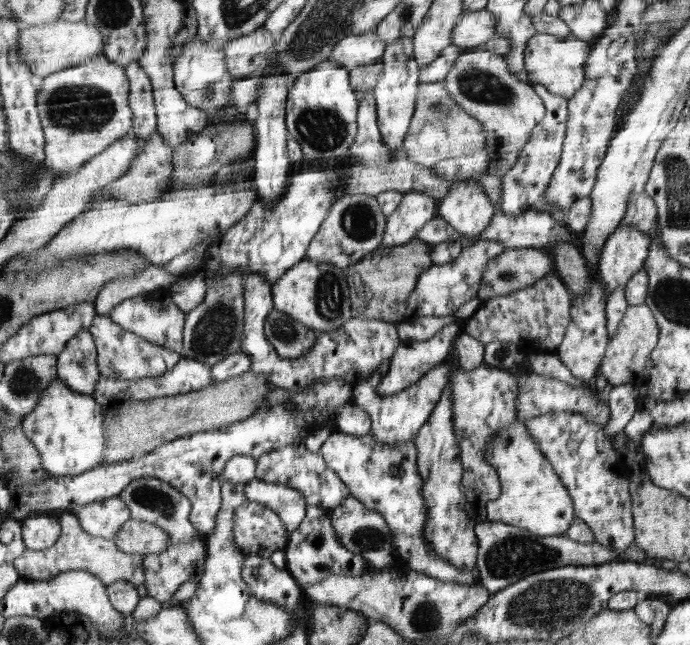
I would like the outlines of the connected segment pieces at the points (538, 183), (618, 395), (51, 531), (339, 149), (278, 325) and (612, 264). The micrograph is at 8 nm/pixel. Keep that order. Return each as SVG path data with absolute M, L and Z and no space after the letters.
M544 86L539 88L539 93L545 101L545 119L534 128L530 142L519 152L516 164L502 176L502 198L495 208L504 215L519 215L528 211L546 212L560 224L566 224L567 213L546 199L546 190L562 156L569 114L567 100L552 94Z
M605 385L598 394L610 407L609 421L605 424L606 432L609 436L617 436L632 418L641 399L638 385Z
M57 515L30 516L21 521L21 538L25 548L42 550L53 546L61 536L62 524Z
M328 58L312 70L293 80L289 88L285 124L289 137L301 147L303 159L336 159L349 155L350 144L356 136L358 100L348 82L348 69Z
M273 309L266 317L266 338L281 358L298 358L307 354L317 343L318 332L284 312Z
M631 226L618 228L605 240L605 246L602 247L602 256L598 264L599 280L605 286L605 290L615 290L619 286L625 286L636 272L644 268L646 256L650 254L649 244L651 238L641 230Z

